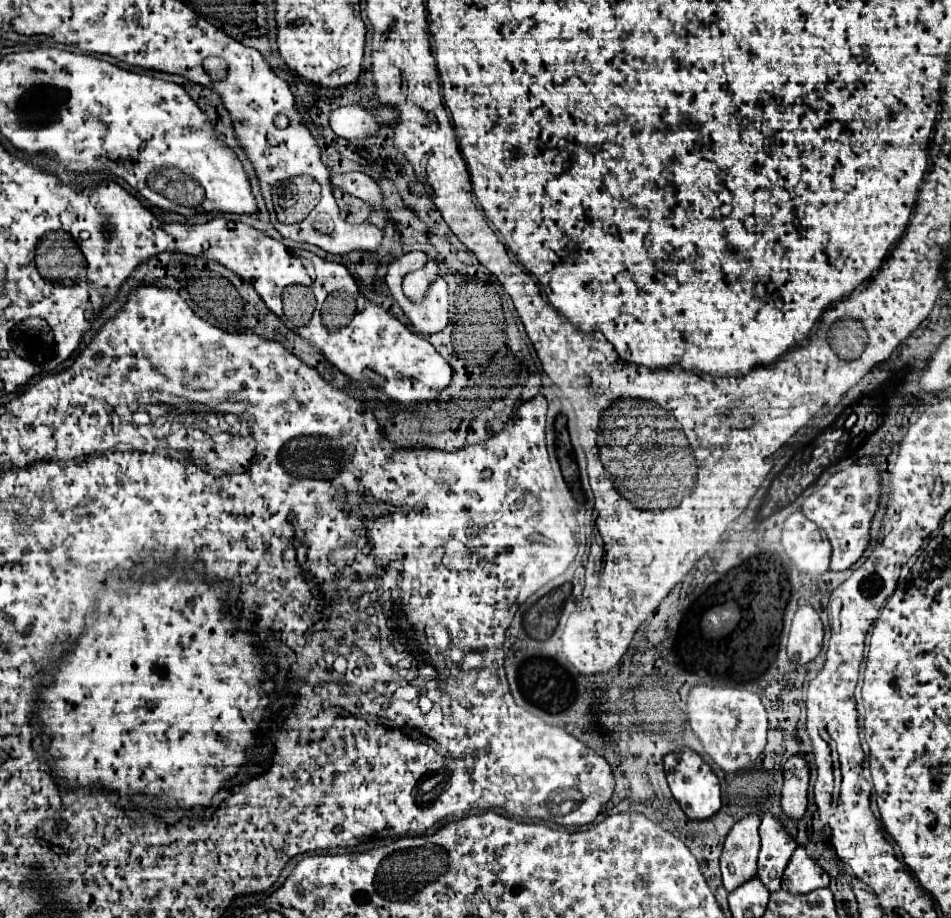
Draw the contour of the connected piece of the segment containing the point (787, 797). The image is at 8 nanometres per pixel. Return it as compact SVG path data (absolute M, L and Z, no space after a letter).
M792 756L784 764L784 788L782 788L782 808L784 814L800 814L806 812L808 806L808 780L810 768L804 756Z

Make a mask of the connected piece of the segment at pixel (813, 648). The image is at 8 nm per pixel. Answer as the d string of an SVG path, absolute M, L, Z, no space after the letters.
M802 606L792 622L790 640L788 640L788 656L796 664L806 664L814 660L822 648L824 628L818 612L812 606Z

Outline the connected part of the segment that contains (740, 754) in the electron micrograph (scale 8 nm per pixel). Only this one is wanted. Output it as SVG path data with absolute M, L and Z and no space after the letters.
M698 684L688 694L688 718L708 756L728 774L750 766L764 752L768 718L756 692Z

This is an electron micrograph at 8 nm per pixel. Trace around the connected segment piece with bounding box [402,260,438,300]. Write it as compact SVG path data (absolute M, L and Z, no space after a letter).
M428 260L428 264L422 270L416 270L416 272L412 272L412 274L408 274L404 278L402 288L404 288L404 292L406 292L406 296L410 300L420 300L420 298L424 298L428 284L436 276L438 276L438 264L432 262L432 260Z

